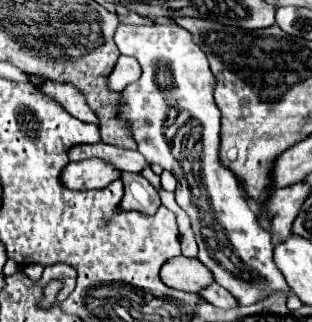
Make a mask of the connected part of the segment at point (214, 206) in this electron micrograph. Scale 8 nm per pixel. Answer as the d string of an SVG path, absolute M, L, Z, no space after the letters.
M118 25L114 41L122 55L132 55L142 67L142 77L130 83L122 91L124 105L120 105L120 117L132 127L132 135L138 143L138 151L148 159L148 163L158 163L170 171L176 181L176 203L188 213L192 221L192 231L198 243L198 259L212 271L214 281L228 289L238 305L252 305L274 291L290 291L284 275L276 271L272 263L272 241L270 233L258 225L258 215L252 213L238 179L218 161L220 149L220 111L212 97L212 71L204 51L192 41L192 35L182 27L168 25Z

